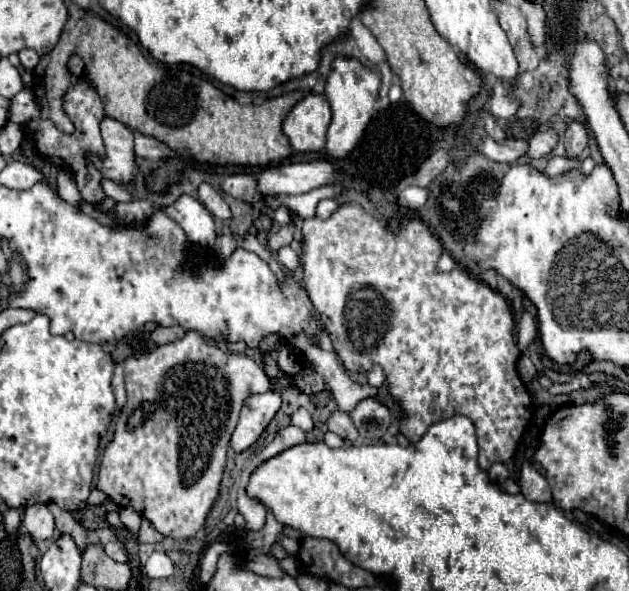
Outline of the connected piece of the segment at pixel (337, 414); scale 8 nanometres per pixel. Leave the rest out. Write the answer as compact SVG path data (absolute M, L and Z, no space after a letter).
M334 410L328 420L326 420L326 428L334 434L338 434L340 438L344 438L346 442L354 442L358 438L358 430L354 428L348 412L342 410Z

